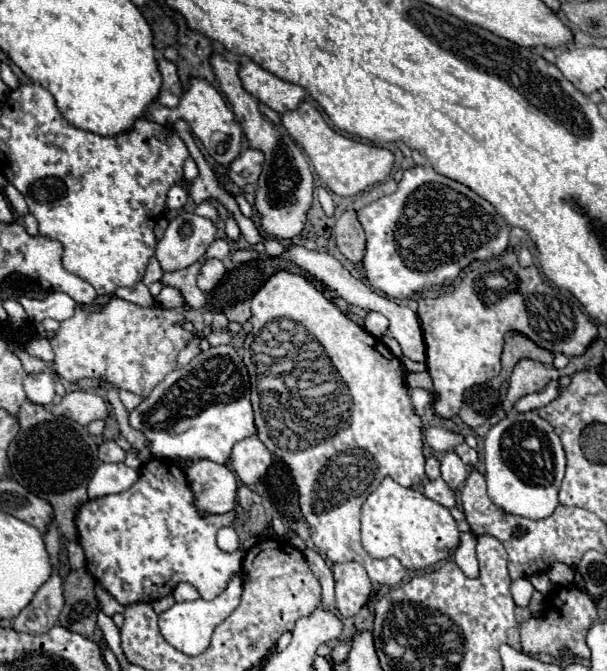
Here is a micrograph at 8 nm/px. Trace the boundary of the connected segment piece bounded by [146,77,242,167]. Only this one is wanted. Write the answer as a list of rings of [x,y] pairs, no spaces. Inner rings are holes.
[[[190,77],[188,89],[182,93],[180,103],[176,109],[158,109],[158,107],[148,107],[146,119],[152,119],[160,125],[172,125],[178,119],[184,119],[194,135],[202,141],[206,151],[216,159],[216,163],[226,165],[238,157],[242,149],[242,127],[234,121],[232,109],[226,105],[224,97],[202,77]]]

